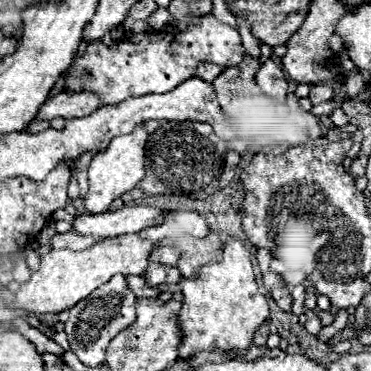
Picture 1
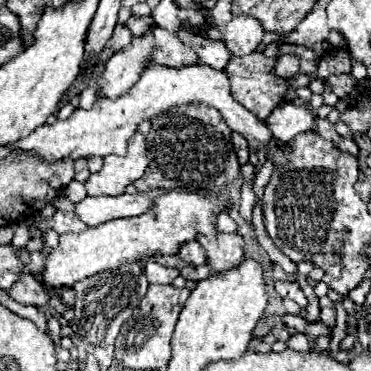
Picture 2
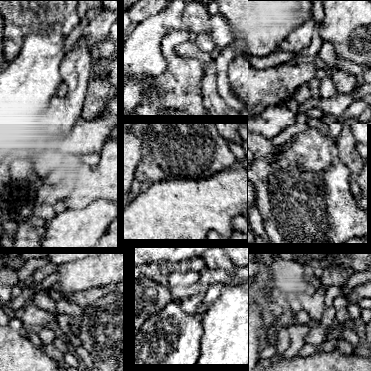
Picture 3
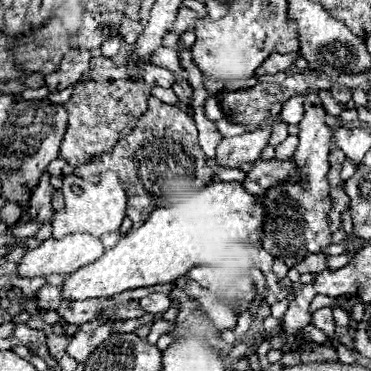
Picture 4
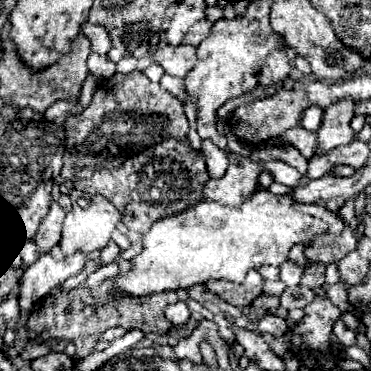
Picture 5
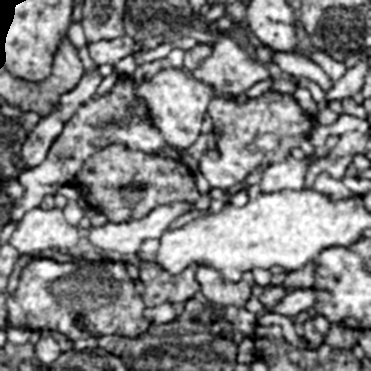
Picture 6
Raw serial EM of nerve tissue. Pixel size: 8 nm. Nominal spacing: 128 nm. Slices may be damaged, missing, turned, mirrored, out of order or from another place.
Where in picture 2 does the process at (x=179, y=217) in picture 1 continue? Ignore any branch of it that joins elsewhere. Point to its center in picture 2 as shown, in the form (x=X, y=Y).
(x=226, y=223)

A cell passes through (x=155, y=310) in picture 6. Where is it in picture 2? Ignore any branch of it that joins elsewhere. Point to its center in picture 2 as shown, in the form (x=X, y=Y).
(x=157, y=275)

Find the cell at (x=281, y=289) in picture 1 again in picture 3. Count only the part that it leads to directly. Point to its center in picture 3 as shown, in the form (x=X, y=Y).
(x=314, y=304)

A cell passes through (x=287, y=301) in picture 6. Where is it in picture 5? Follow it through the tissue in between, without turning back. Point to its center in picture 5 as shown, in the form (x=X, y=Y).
(x=353, y=267)

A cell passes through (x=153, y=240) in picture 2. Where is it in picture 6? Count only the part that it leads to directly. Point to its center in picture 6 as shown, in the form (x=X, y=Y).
(x=287, y=229)

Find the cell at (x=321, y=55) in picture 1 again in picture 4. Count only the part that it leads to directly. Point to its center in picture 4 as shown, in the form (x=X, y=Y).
(x=276, y=63)

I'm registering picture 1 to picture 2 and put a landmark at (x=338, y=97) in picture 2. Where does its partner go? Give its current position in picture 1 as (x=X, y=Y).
(x=329, y=108)

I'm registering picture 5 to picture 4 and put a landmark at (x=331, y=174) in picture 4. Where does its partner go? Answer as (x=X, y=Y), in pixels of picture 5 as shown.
(x=344, y=187)

